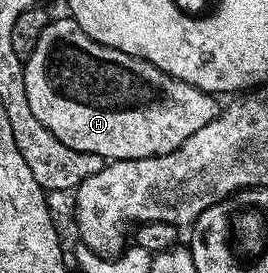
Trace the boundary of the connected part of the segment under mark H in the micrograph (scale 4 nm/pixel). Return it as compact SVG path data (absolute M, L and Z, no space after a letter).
M70 17L52 18L48 22L45 33L41 33L34 49L26 56L23 65L23 84L25 85L25 97L29 97L29 109L33 109L33 117L37 117L37 121L41 121L41 125L45 125L45 129L49 129L49 133L53 133L53 137L61 141L61 145L69 145L69 149L77 149L81 153L99 155L104 161L144 159L150 155L164 155L170 151L176 151L182 143L189 141L189 137L193 137L193 133L197 133L197 129L202 129L203 126L209 125L209 121L217 118L221 110L220 100L208 91L202 91L177 77L166 75L161 69L157 69L157 65L149 65L149 61L138 59L129 53L121 53L121 49L109 49L93 41L81 29L81 25L77 25L77 21Z

